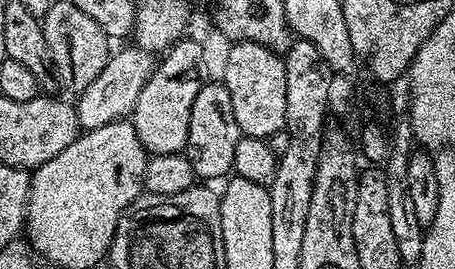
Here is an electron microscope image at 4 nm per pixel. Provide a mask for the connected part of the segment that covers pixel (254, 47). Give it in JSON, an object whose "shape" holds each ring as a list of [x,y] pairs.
{"shape":[[[238,42],[229,47],[222,81],[230,92],[230,104],[234,104],[234,120],[238,120],[241,135],[266,140],[274,132],[283,130],[286,120],[284,59],[253,42]]]}

